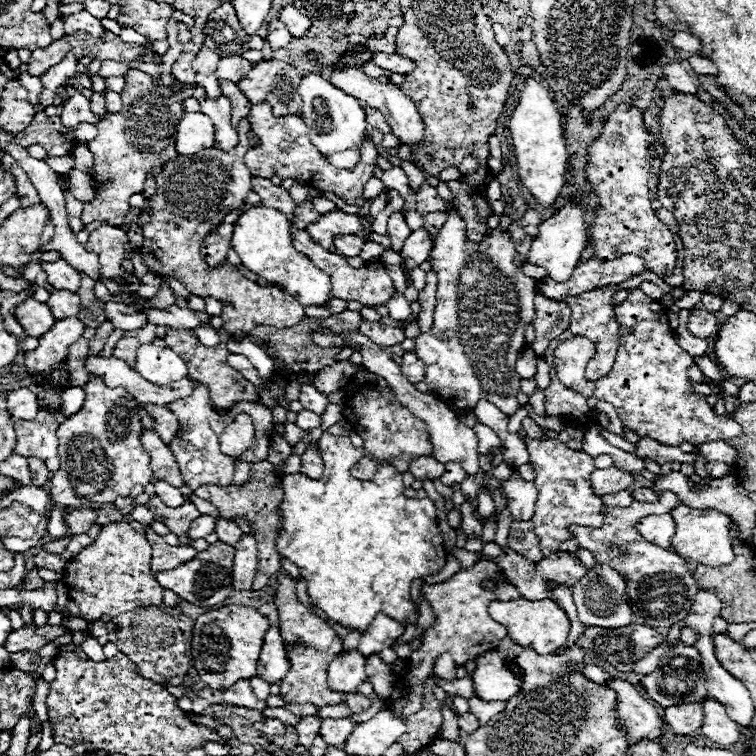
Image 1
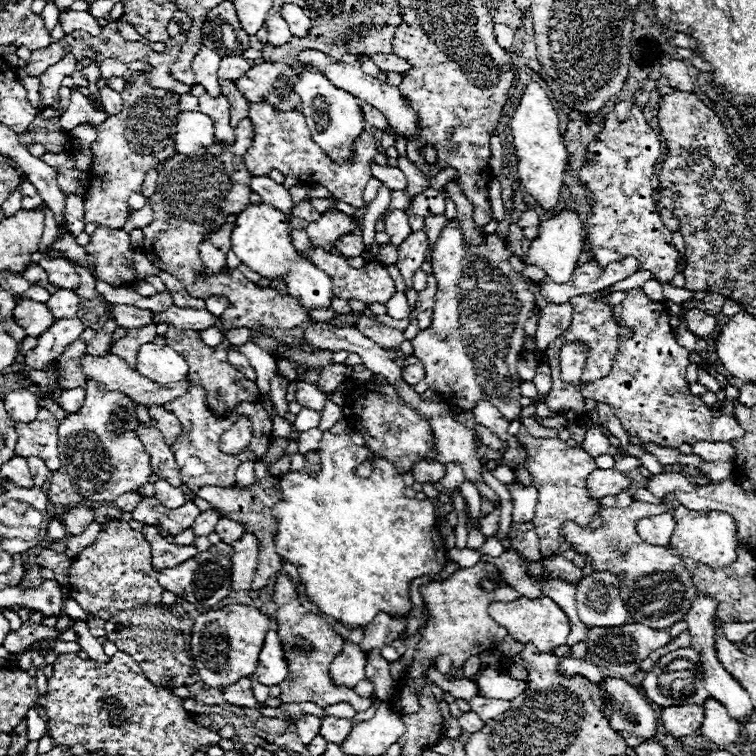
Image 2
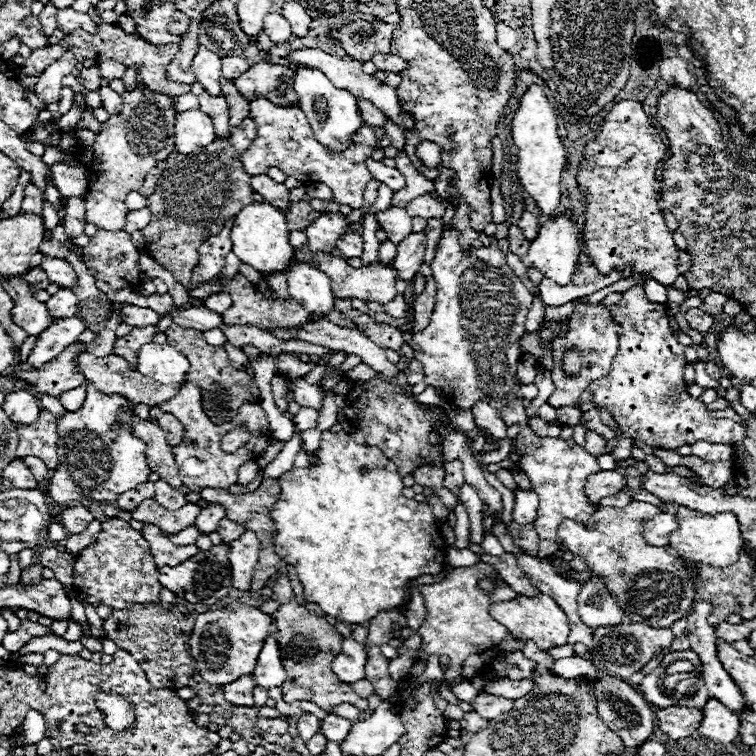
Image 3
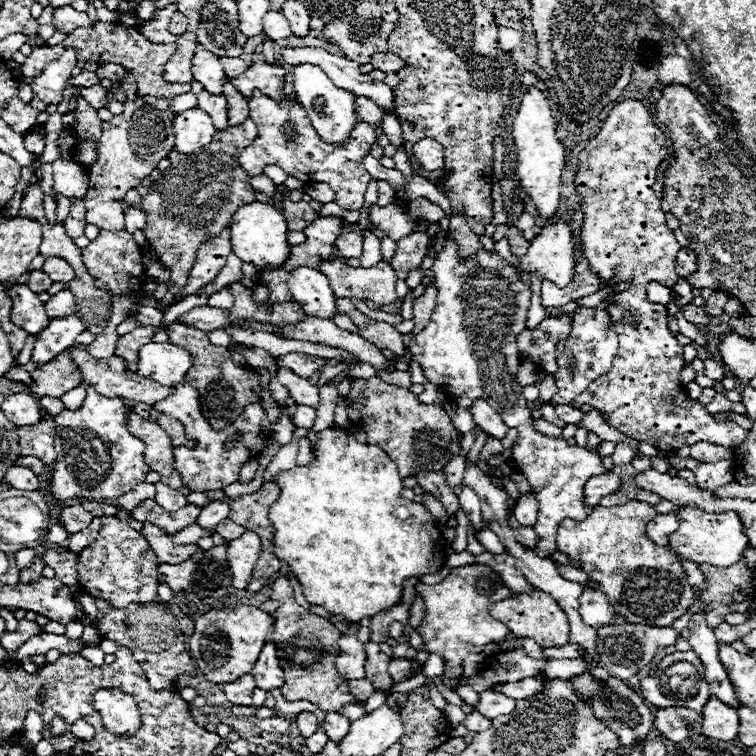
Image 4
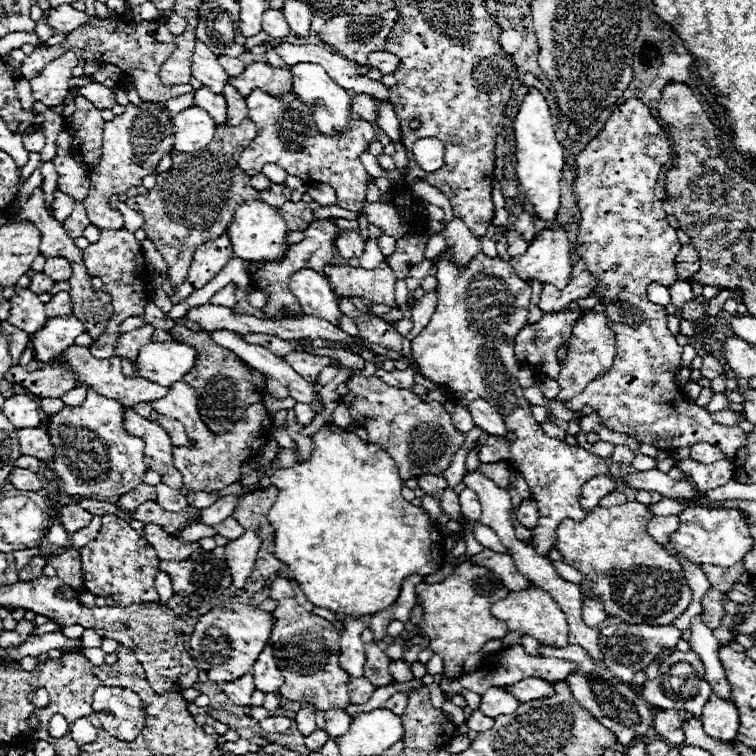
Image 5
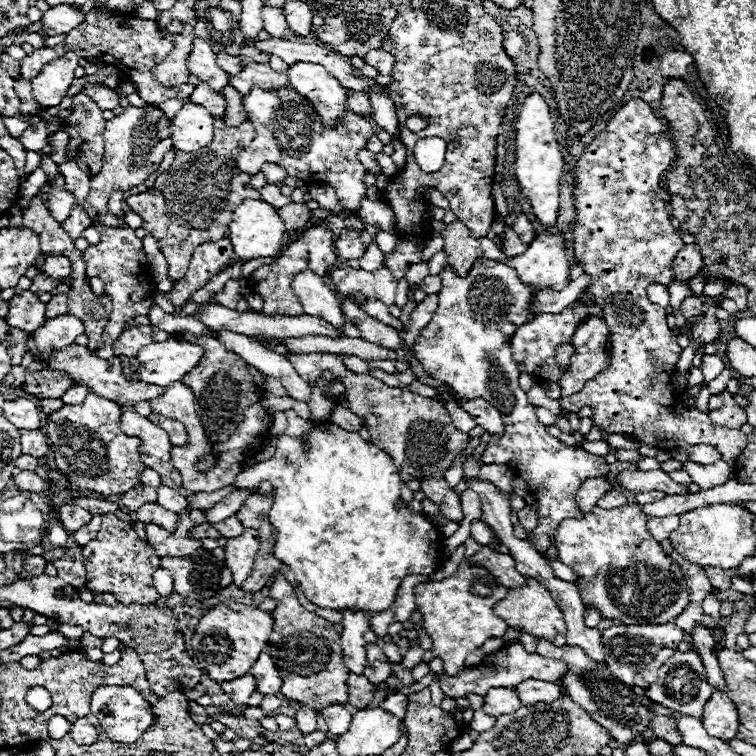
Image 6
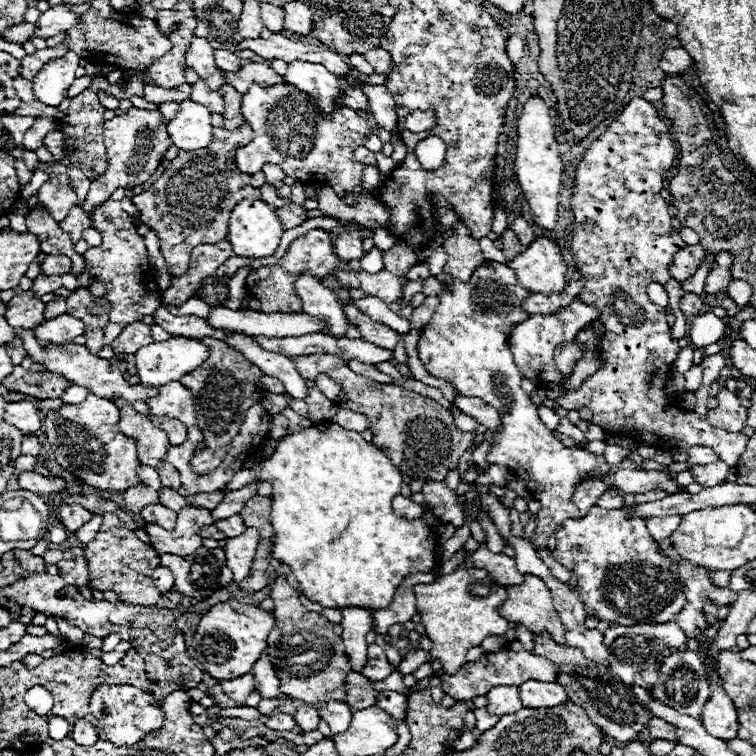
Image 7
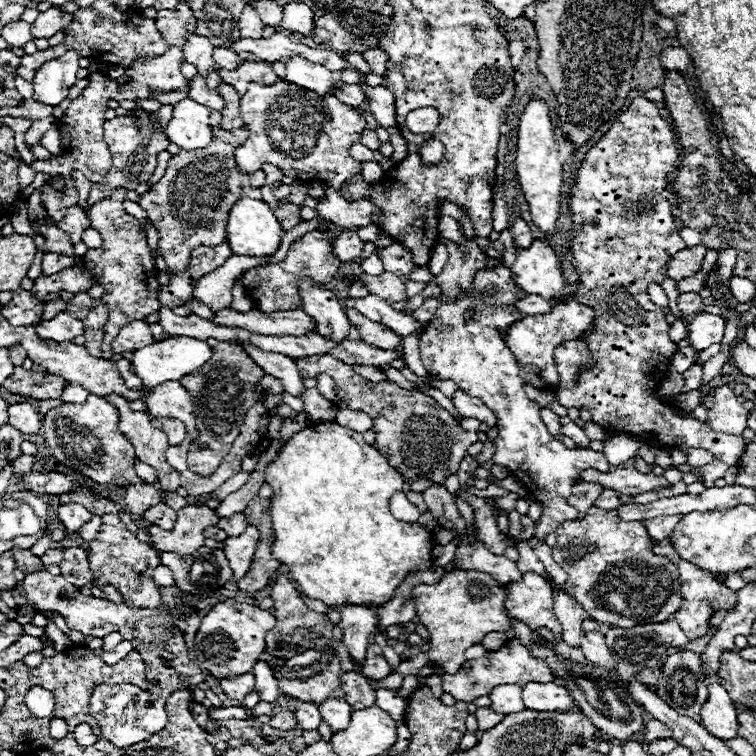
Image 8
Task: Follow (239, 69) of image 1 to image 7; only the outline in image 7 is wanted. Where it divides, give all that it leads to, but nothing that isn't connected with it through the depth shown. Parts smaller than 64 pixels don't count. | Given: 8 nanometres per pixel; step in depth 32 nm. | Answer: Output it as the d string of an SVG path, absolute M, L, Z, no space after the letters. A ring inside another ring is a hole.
M214 50L214 58L220 70L228 70L228 72L238 72L238 68L244 64L242 58L238 58L238 54L232 54L228 50Z

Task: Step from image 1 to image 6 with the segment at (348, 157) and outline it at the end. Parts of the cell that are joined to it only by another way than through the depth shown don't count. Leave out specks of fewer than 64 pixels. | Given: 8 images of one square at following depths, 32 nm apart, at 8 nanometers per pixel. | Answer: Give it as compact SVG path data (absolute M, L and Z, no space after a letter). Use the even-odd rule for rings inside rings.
M296 62L288 68L294 90L306 96L324 124L332 124L346 110L346 90L320 64Z

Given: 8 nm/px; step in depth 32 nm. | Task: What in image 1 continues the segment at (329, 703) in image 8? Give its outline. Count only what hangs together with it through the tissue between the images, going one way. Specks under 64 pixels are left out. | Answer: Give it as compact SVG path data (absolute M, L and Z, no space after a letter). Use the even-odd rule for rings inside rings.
M326 718L322 720L320 736L330 746L342 746L354 730L354 722L348 718Z

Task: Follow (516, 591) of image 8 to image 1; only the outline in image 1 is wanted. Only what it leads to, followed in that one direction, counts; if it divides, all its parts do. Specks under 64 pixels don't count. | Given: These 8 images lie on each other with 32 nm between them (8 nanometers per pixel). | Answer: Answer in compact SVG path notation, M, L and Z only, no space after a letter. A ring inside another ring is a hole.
M518 598L518 600L510 600L510 602L496 600L490 604L488 612L494 620L498 620L508 630L508 636L522 648L532 646L538 654L554 654L558 648L566 646L570 622L568 622L564 610L548 598L546 600Z

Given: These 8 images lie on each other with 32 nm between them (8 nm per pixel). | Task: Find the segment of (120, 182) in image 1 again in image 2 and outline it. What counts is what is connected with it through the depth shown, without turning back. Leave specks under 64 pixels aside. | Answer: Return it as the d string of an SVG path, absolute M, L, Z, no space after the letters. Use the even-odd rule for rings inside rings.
M134 72L134 84L122 92L124 108L120 114L108 116L98 124L98 138L92 144L94 164L90 168L90 194L84 206L84 222L92 222L104 228L124 228L128 216L128 196L140 192L144 176L156 164L174 156L174 128L178 110L178 98L170 92L150 88L140 72Z

